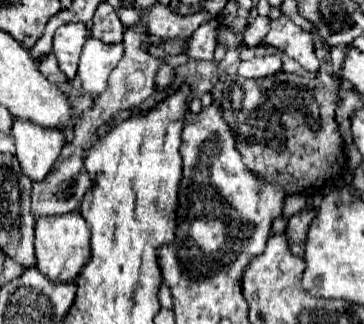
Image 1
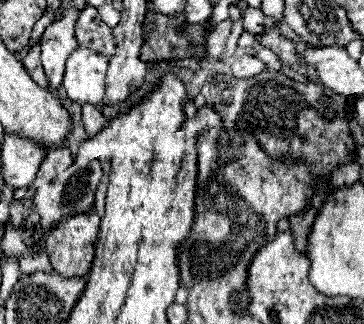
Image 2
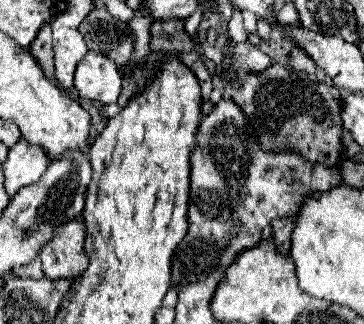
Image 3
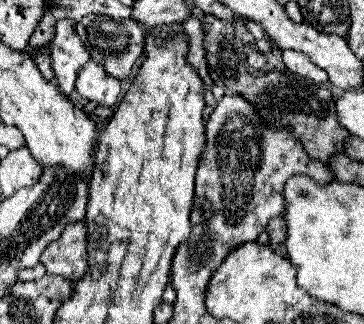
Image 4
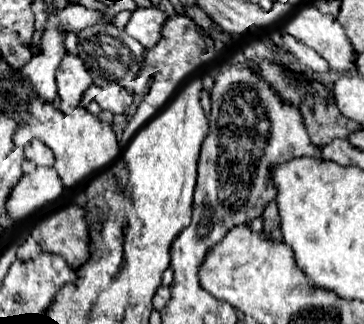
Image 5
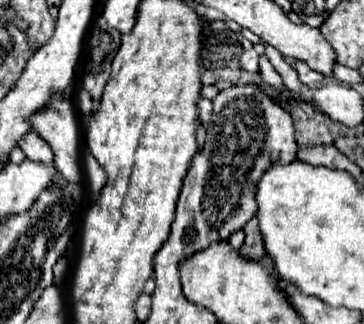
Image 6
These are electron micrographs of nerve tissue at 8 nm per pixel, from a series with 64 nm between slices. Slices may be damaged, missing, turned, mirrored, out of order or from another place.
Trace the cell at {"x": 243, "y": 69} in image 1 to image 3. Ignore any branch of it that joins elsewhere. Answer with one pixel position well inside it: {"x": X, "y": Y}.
{"x": 258, "y": 61}

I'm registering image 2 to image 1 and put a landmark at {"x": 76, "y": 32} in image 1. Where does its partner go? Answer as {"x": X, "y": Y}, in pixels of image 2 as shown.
{"x": 64, "y": 36}

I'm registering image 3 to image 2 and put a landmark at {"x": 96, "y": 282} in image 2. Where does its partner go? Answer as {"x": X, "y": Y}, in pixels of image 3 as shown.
{"x": 84, "y": 286}

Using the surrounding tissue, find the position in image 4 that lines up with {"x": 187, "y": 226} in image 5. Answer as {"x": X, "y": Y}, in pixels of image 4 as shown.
{"x": 186, "y": 239}

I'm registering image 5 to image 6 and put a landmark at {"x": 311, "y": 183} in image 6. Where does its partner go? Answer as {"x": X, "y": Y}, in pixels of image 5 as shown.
{"x": 321, "y": 171}

